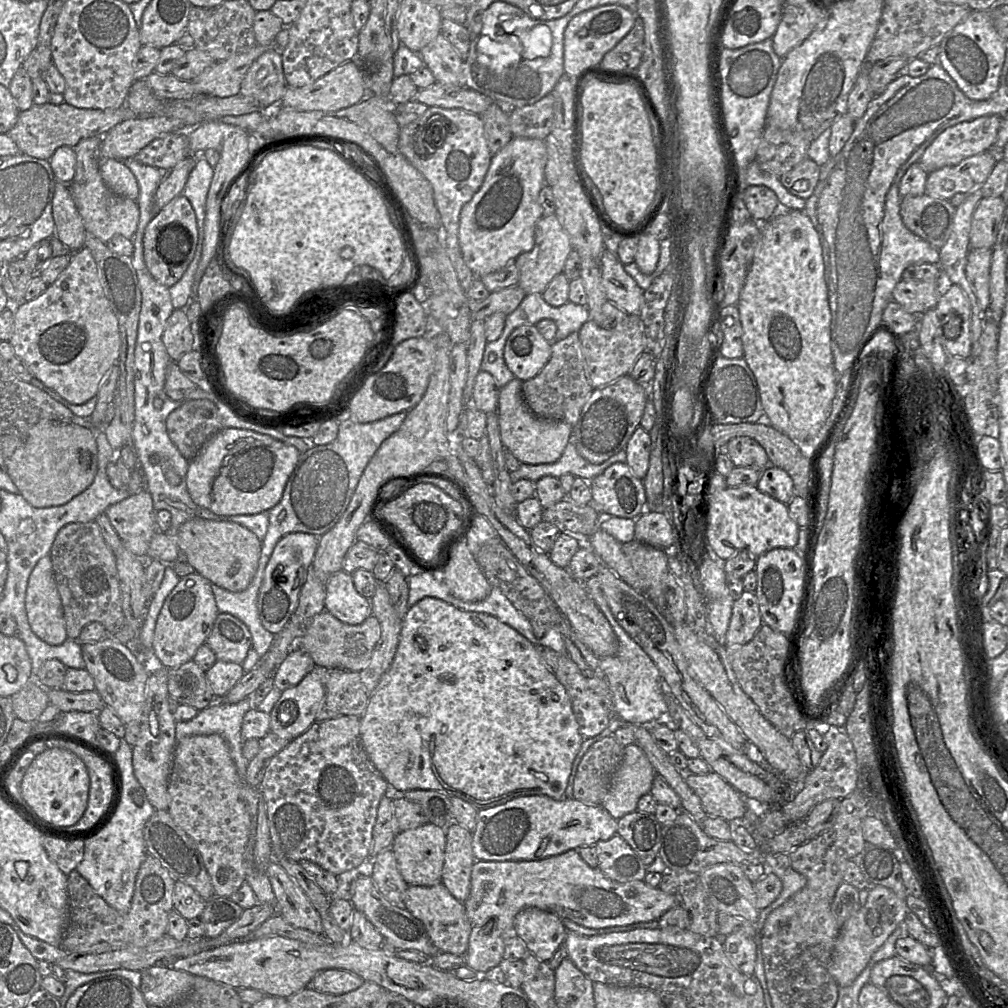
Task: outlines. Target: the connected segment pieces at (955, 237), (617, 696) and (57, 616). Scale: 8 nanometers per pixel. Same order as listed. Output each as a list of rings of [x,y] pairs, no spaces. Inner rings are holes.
[[[977,189],[969,192],[968,197],[964,202],[956,208],[955,215],[953,218],[953,225],[950,236],[947,242],[939,250],[940,262],[939,266],[942,270],[942,281],[950,281],[953,284],[958,285],[964,292],[971,308],[971,344],[978,344],[980,336],[982,334],[983,325],[985,321],[985,314],[980,307],[978,299],[975,292],[968,281],[966,276],[966,264],[967,256],[970,251],[969,239],[970,239],[970,229],[974,210],[980,200],[983,198],[982,190]]]
[[[595,575],[582,582],[584,583],[589,597],[604,614],[618,640],[618,650],[614,656],[598,657],[600,658],[599,667],[604,673],[613,693],[613,715],[611,716],[611,721],[608,726],[601,733],[583,740],[580,750],[572,764],[571,774],[564,792],[564,798],[573,797],[574,778],[577,773],[578,765],[586,751],[594,742],[606,736],[613,735],[615,729],[621,726],[622,723],[651,725],[654,722],[660,722],[665,719],[668,712],[666,689],[657,666],[642,647],[617,623],[604,597],[598,577]]]
[[[50,555],[42,557],[29,576],[25,608],[32,631],[42,641],[57,646],[68,638]]]

